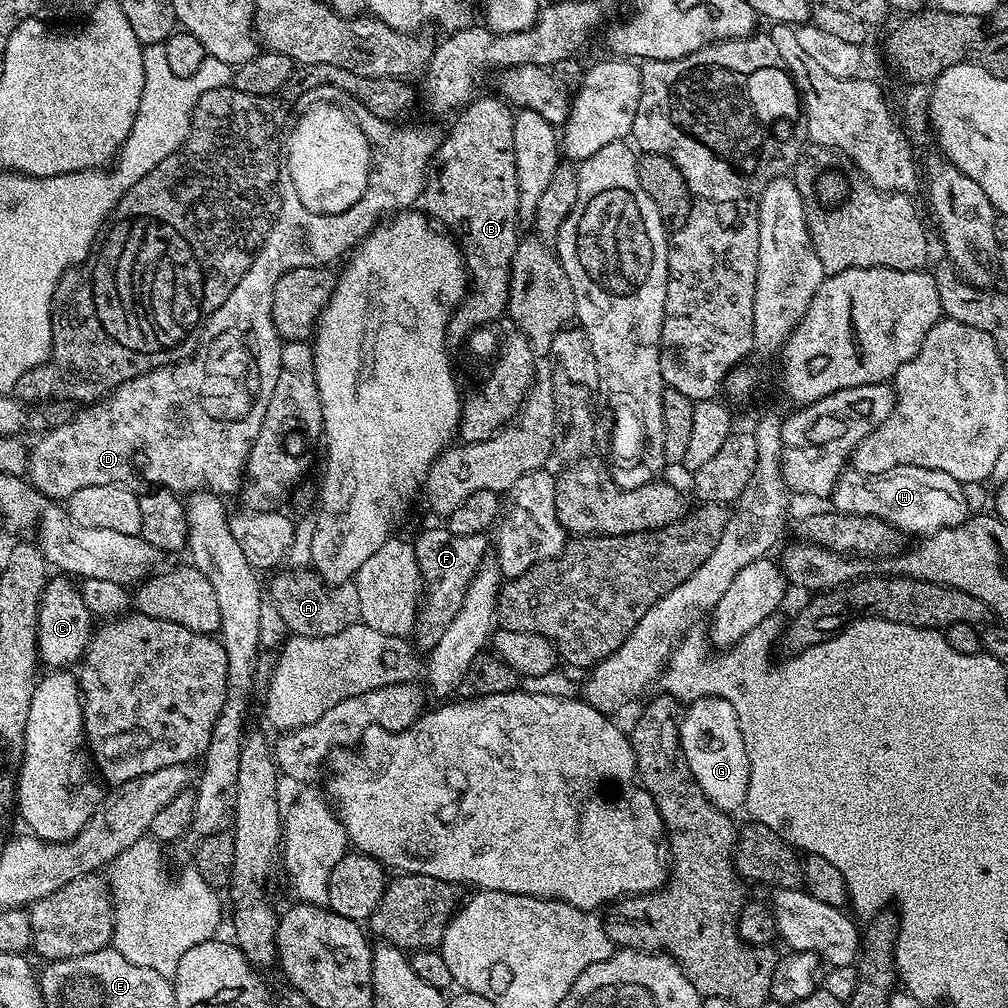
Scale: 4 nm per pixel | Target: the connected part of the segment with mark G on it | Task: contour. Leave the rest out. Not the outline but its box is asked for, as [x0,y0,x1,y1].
[679,696,750,814]

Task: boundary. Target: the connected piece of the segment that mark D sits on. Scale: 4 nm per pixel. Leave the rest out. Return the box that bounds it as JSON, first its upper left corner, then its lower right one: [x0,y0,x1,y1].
[27,352,262,502]

